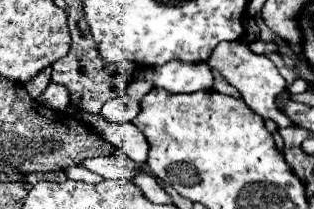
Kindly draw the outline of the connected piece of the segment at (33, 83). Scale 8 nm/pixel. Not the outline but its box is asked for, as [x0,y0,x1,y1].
[25,67,51,99]

